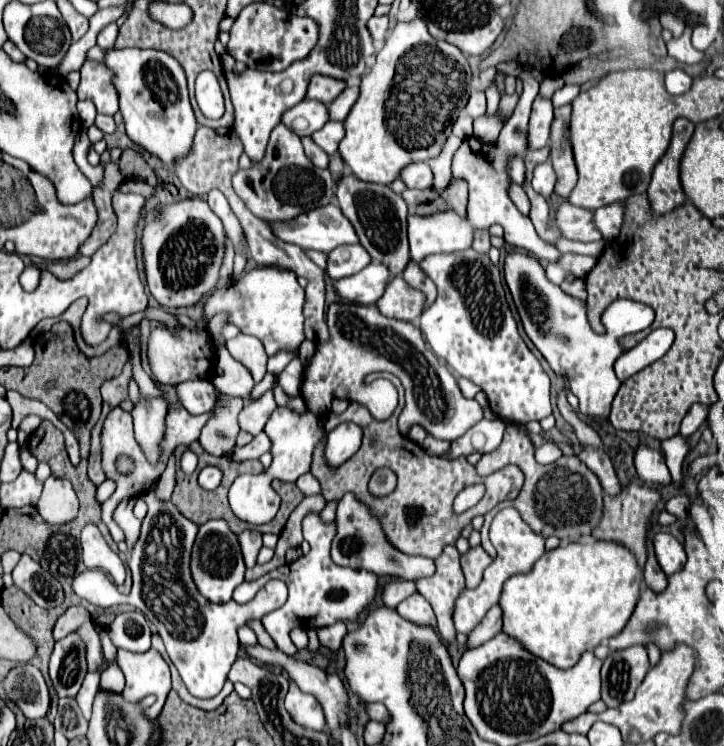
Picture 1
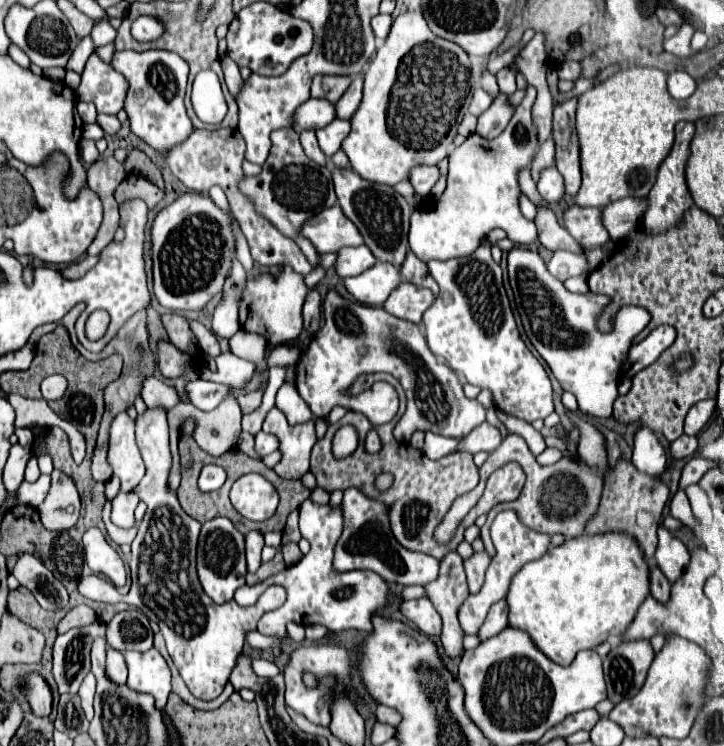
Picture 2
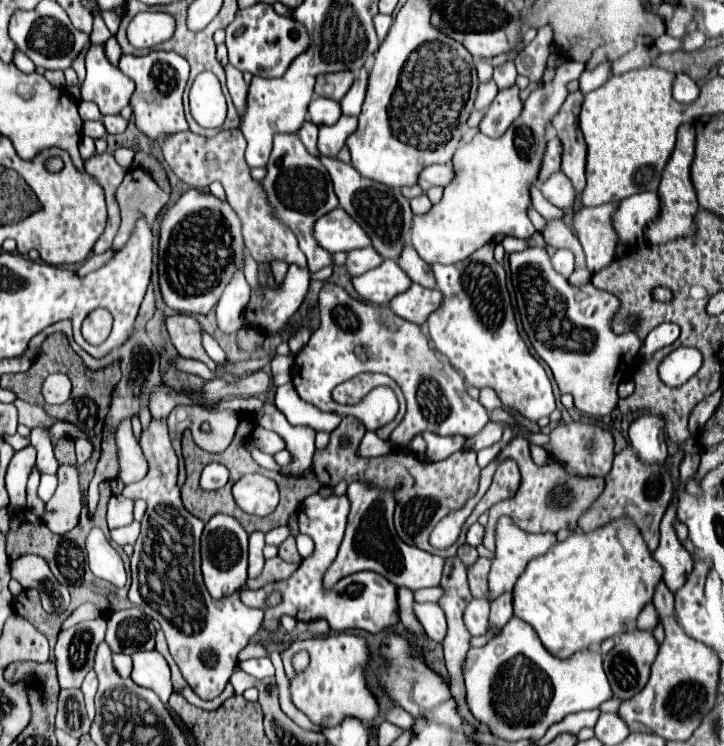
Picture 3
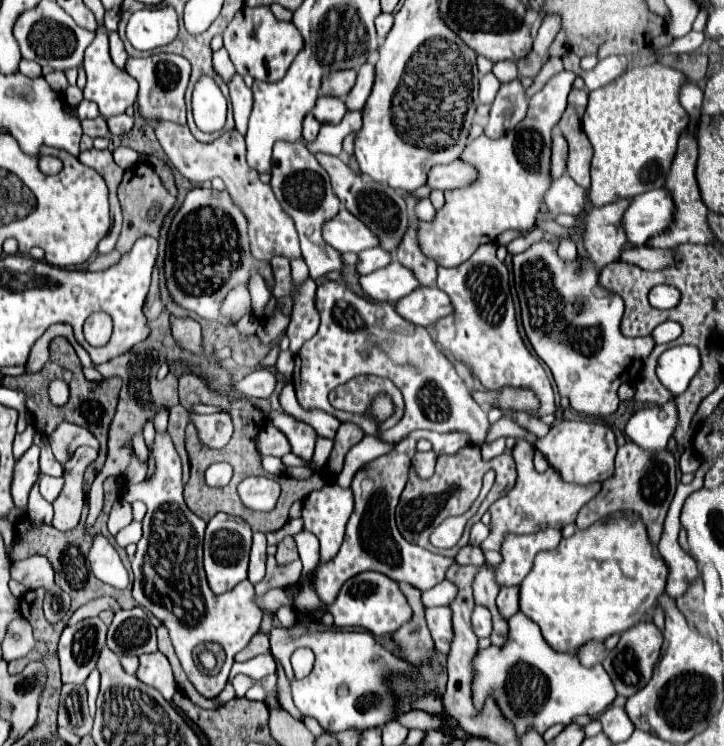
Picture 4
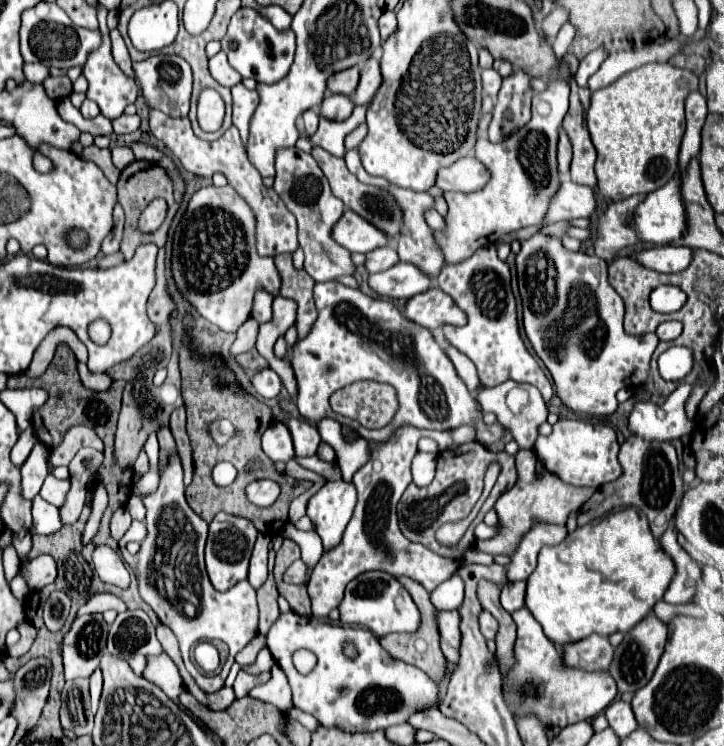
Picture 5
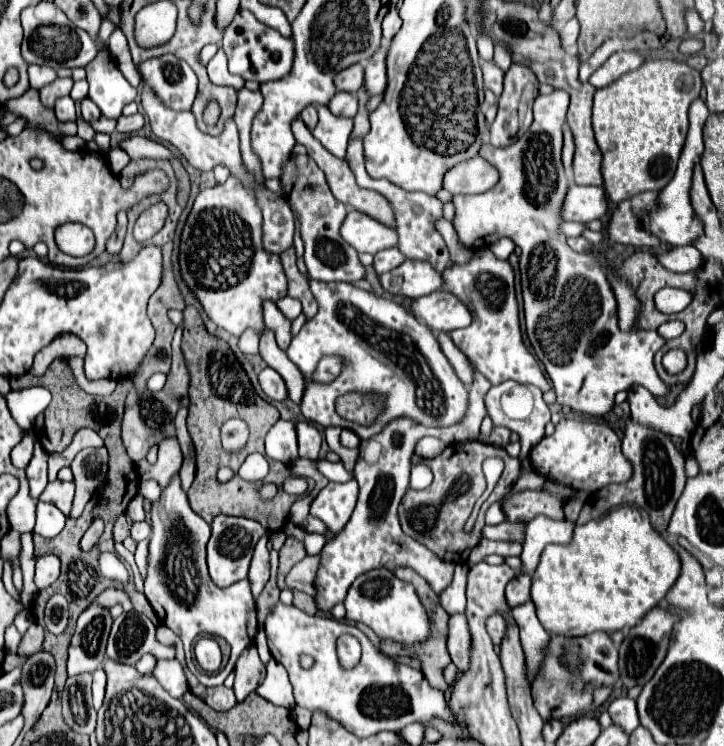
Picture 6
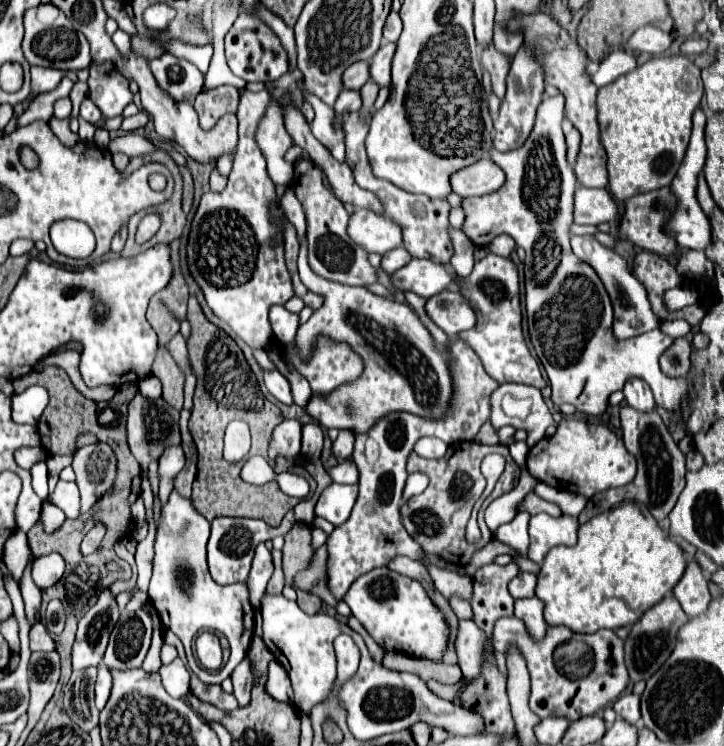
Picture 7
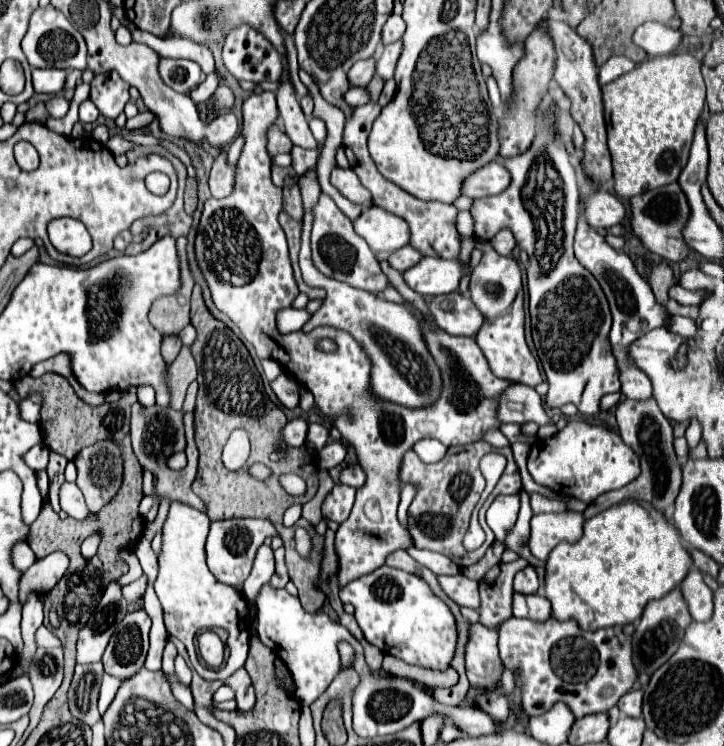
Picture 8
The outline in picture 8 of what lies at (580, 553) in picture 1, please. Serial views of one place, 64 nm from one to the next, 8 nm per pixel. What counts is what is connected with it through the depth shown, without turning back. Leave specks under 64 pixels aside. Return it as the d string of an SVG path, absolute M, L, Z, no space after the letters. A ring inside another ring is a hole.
M620 502L584 522L584 534L576 544L558 544L548 560L544 574L544 596L552 604L554 620L574 620L582 630L594 632L608 626L626 626L638 620L648 602L660 600L674 590L688 574L692 558L682 546L676 528L652 506L640 502Z

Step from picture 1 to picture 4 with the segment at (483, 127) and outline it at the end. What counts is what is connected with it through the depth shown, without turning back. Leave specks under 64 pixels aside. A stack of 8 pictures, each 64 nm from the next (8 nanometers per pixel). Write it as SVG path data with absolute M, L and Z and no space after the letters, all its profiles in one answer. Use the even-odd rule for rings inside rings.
M520 80L502 84L496 100L492 102L484 134L488 138L504 136L526 116L526 110L528 110L528 98L524 94L524 86L520 84Z

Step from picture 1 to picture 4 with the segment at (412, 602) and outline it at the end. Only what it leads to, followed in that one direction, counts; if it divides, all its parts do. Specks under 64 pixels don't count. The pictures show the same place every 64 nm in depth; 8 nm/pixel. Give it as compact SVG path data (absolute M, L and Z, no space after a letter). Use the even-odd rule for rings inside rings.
M436 606L436 608L424 608L424 618L428 624L428 630L432 634L434 646L446 656L448 644L452 640L452 622L448 606Z

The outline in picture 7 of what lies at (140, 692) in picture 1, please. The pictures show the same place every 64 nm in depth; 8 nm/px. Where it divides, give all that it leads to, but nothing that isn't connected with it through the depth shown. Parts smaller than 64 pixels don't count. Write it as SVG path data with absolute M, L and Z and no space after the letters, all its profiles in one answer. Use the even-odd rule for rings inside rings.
M180 658L160 666L160 678L165 690L174 698L183 698L190 690L190 674Z

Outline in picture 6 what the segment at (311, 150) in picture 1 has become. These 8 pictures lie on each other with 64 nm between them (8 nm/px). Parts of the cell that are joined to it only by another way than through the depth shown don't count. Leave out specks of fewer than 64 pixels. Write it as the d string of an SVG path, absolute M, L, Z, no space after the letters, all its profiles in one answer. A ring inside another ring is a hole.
M314 106L304 108L304 110L302 110L302 114L300 114L300 118L302 118L302 122L308 126L308 130L314 130L314 128L316 128L318 114L316 114L316 108L314 108Z

